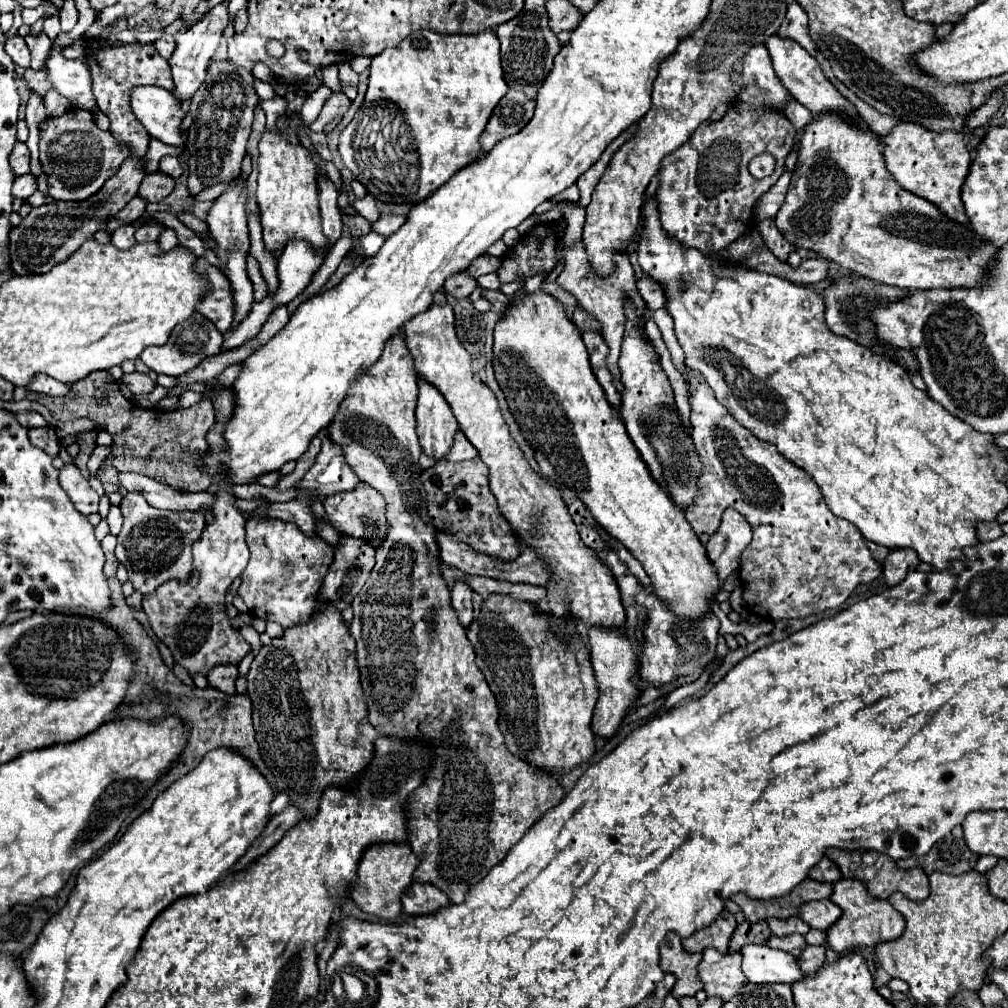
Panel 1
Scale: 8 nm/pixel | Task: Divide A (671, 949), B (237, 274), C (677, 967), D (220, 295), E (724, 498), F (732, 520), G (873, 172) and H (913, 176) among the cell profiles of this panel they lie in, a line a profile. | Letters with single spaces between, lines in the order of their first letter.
A C
B
D
E
F
G
H

